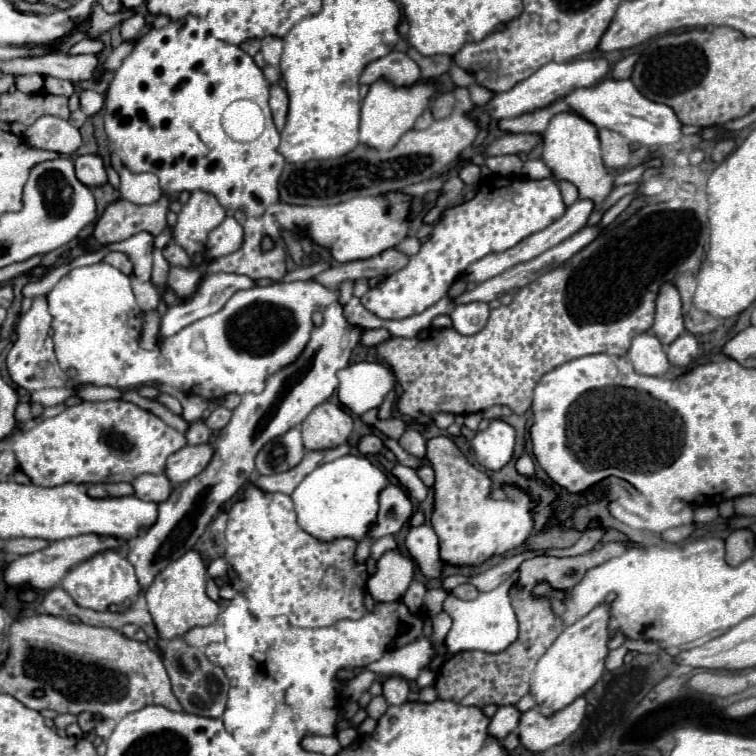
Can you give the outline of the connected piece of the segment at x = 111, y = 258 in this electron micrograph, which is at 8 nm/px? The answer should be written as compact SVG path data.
M107 252L105 254L105 258L103 258L103 262L107 262L107 264L111 264L111 266L115 266L117 270L121 270L123 274L131 274L133 272L133 264L131 264L131 260L129 260L129 256L127 254L123 254L123 252Z

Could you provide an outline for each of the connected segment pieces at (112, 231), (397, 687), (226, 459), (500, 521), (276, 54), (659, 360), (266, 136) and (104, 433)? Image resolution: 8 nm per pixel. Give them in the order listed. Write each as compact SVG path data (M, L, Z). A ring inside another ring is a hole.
M165 194L157 202L145 206L137 206L129 200L117 198L111 204L107 204L105 212L97 218L93 236L99 244L113 244L125 240L127 236L133 236L139 230L157 236L167 228L167 212L169 198Z
M389 676L383 680L383 696L389 704L403 704L407 702L409 684L399 676Z
M339 302L327 306L323 318L323 326L313 328L307 348L293 364L269 376L261 394L245 394L241 398L241 404L233 410L229 424L215 438L215 454L211 458L211 464L207 464L207 468L199 476L177 484L169 500L159 504L155 524L131 542L127 560L135 566L141 594L167 564L175 562L179 556L183 556L183 552L193 550L213 516L219 512L219 506L233 498L239 488L249 482L249 476L255 470L255 456L263 448L263 444L301 424L315 406L327 402L337 390L337 372L349 364L361 330L347 324L347 320L343 318L343 306Z
M435 436L427 440L427 460L435 470L435 502L431 526L439 536L439 554L451 566L479 566L493 556L505 556L517 550L531 534L533 518L527 500L517 504L509 500L491 498L491 480L457 448L449 436Z
M267 36L261 40L261 54L265 58L267 64L271 66L279 66L281 62L281 54L283 54L283 42L279 38Z
M647 332L635 336L627 358L631 360L635 372L645 376L663 376L671 368L663 344L657 340L657 336Z
M185 16L181 22L169 22L159 30L151 28L139 36L137 46L123 60L107 90L105 134L123 164L131 172L153 172L167 196L175 196L183 190L205 190L213 194L223 208L241 208L247 216L259 216L267 206L279 202L277 180L285 164L283 156L277 152L279 132L271 120L267 98L269 84L253 58L239 46L217 40L205 30L205 20ZM239 98L253 100L265 112L265 130L253 142L231 140L221 126L223 110Z
M107 400L107 402L79 402L65 408L53 418L43 418L31 430L13 438L13 452L21 470L37 486L59 486L67 482L75 484L99 484L99 482L133 482L139 474L161 474L165 472L167 458L187 444L185 436L175 428L167 426L155 414L139 408L127 400Z

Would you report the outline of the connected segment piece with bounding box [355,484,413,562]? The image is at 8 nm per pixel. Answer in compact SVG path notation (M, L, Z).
M387 486L379 492L379 512L377 512L377 520L371 524L367 538L363 538L357 546L355 552L355 560L365 562L369 556L369 548L371 544L381 538L381 536L389 536L395 534L403 528L403 524L411 518L413 514L413 502L407 496L407 492L401 486Z

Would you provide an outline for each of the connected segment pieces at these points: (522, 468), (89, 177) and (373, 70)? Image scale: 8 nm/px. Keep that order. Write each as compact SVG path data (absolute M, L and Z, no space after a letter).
M523 450L521 452L521 456L517 458L517 464L515 464L515 468L517 468L517 472L521 474L521 476L527 476L527 478L535 478L535 462L533 462L533 458L531 458L531 454L527 452L527 450Z
M83 154L77 156L73 162L75 162L75 176L79 182L85 182L87 186L95 188L101 188L109 182L105 162L99 154Z
M393 50L387 56L369 62L363 68L359 82L371 84L379 78L385 78L397 86L409 86L421 78L421 72L419 72L419 66L407 54Z

